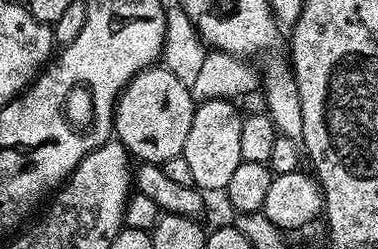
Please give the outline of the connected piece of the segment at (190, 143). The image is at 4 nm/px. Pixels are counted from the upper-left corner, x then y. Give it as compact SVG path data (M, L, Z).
M214 98L198 103L193 112L193 124L189 124L189 136L185 136L183 158L193 172L193 183L200 191L226 191L233 171L243 163L241 156L241 124L244 115L234 101Z

